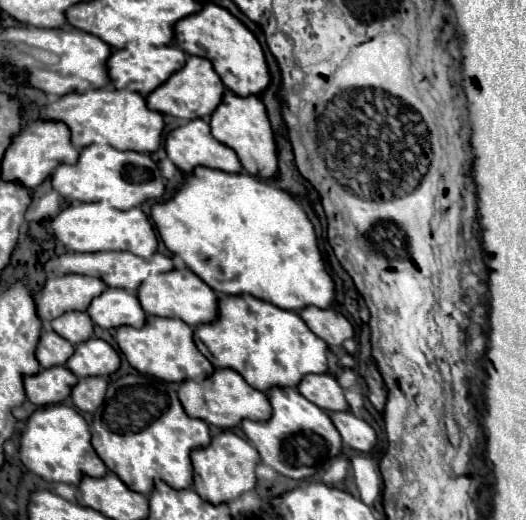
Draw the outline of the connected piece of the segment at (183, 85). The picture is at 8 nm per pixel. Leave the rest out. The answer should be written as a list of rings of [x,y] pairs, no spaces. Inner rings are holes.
[[[189,56],[187,64],[173,72],[169,76],[167,82],[163,82],[161,86],[157,86],[145,100],[147,106],[163,116],[175,116],[175,118],[183,118],[183,120],[195,120],[195,118],[203,118],[209,116],[221,102],[225,92],[225,84],[221,82],[221,78],[217,76],[217,72],[213,70],[211,62],[207,58],[199,58],[199,56]]]

